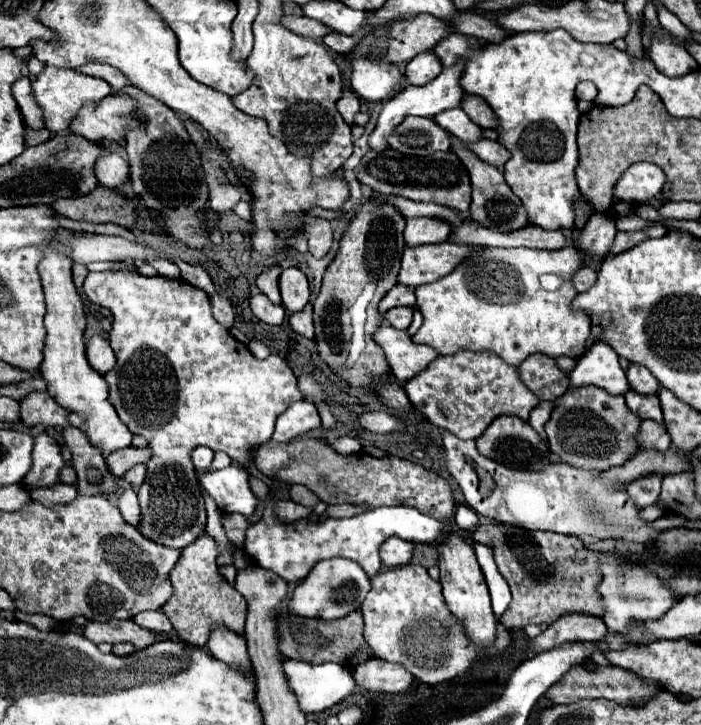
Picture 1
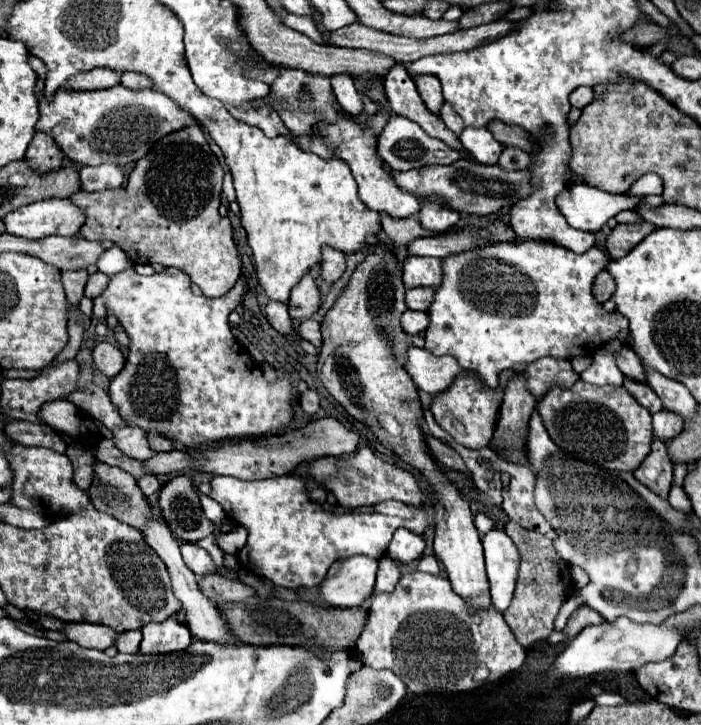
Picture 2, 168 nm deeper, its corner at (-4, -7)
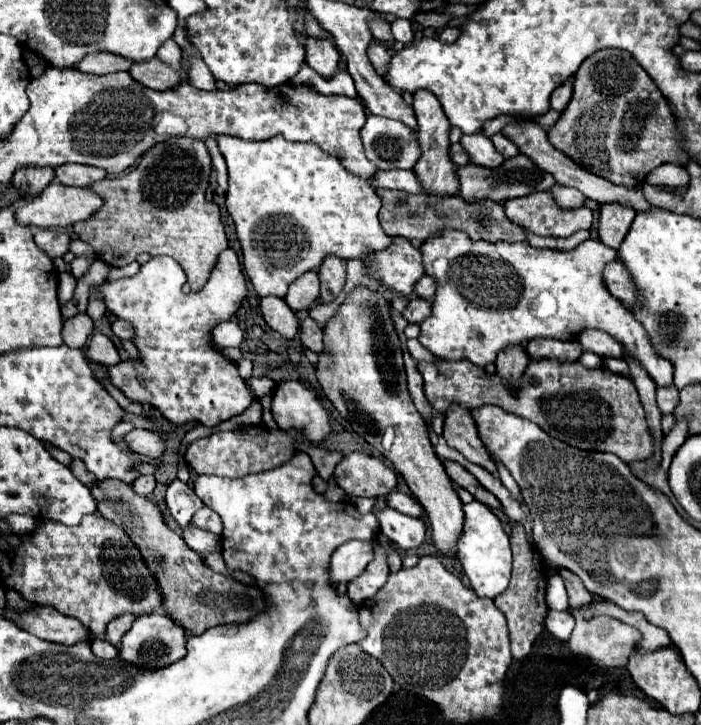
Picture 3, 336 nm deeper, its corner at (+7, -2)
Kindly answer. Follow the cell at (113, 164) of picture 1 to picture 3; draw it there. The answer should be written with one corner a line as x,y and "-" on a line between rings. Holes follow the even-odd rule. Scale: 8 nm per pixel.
67,163
67,165
57,167
55,175
63,185
77,185
77,187
85,187
85,185
91,185
91,183
107,177
107,173
103,169
87,167
87,165
75,165
75,163

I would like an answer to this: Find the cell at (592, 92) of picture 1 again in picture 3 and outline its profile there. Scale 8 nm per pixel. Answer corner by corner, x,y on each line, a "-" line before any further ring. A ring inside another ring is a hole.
569,83
557,87
557,89
551,93
551,109
555,109
555,111
561,113
561,111
567,107
567,103
569,103
571,93
573,93
573,91
571,91
571,85
569,85

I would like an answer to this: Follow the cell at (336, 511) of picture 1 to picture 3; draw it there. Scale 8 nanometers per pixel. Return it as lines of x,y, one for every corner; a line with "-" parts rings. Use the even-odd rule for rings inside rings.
393,491
387,499
387,505
405,513
405,515
411,515
411,517
421,517
423,515
423,507
419,501
415,501
411,495
405,495
405,493
399,493
399,491

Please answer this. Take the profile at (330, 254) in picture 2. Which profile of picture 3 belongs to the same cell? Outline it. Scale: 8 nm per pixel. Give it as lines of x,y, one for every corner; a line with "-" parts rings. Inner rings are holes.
327,257
319,267
321,279
321,303
331,303
341,293
345,285
345,261
337,257

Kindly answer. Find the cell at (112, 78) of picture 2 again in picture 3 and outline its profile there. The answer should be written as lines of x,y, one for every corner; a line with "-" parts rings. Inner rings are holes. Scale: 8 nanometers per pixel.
91,53
77,65
77,69
83,73
107,75
115,71
129,71
131,65
133,61
129,61
127,57
117,57
113,53

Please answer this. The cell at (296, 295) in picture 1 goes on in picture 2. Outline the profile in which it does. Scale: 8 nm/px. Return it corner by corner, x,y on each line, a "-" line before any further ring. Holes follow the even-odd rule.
306,274
294,288
288,300
290,318
294,320
308,320
320,308
320,290
314,284
314,278

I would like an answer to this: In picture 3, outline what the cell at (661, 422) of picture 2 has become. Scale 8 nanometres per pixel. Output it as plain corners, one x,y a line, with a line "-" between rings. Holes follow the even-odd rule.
675,385
657,387
657,405
661,413
673,413
673,409
677,407
677,401
679,401
679,389

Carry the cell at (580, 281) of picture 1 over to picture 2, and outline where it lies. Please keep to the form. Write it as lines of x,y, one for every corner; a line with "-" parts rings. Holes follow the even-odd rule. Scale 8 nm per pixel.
602,270
602,272
596,276
596,280
594,280
592,294
594,294
594,298
596,298
600,304
604,304
604,302
612,296
612,292
614,292
614,280
612,280
612,276
610,276
606,270

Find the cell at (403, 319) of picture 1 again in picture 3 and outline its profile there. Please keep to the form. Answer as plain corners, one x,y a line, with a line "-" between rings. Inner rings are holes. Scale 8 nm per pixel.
413,297
403,311
403,317
409,323
421,323
421,321
425,321
425,317
429,317
429,313
431,313
431,301
425,301
421,297

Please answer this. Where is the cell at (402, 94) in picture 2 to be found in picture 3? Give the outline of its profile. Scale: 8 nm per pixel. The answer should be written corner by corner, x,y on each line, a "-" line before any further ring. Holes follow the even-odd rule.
371,41
367,55
369,55
369,61
373,63
373,67
377,69
377,73
379,75
385,75
385,69
387,69
389,59
391,59
387,47
383,43
379,43
379,41

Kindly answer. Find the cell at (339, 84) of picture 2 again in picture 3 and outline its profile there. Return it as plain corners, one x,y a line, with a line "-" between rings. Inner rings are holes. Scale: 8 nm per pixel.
309,37
305,43
305,61
311,69
315,69
323,77
331,77
339,65
339,51
337,47
327,39
315,39

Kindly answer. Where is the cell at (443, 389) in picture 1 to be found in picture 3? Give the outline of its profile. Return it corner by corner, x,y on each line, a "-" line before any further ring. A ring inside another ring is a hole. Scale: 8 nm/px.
453,407
451,411
445,413
445,427
443,427
443,437
449,447
457,449
467,461
473,461
475,465
481,465
489,469
489,473
495,473
499,479
499,471
495,461
489,457
485,445
481,443
477,435
475,421
471,413
463,407

